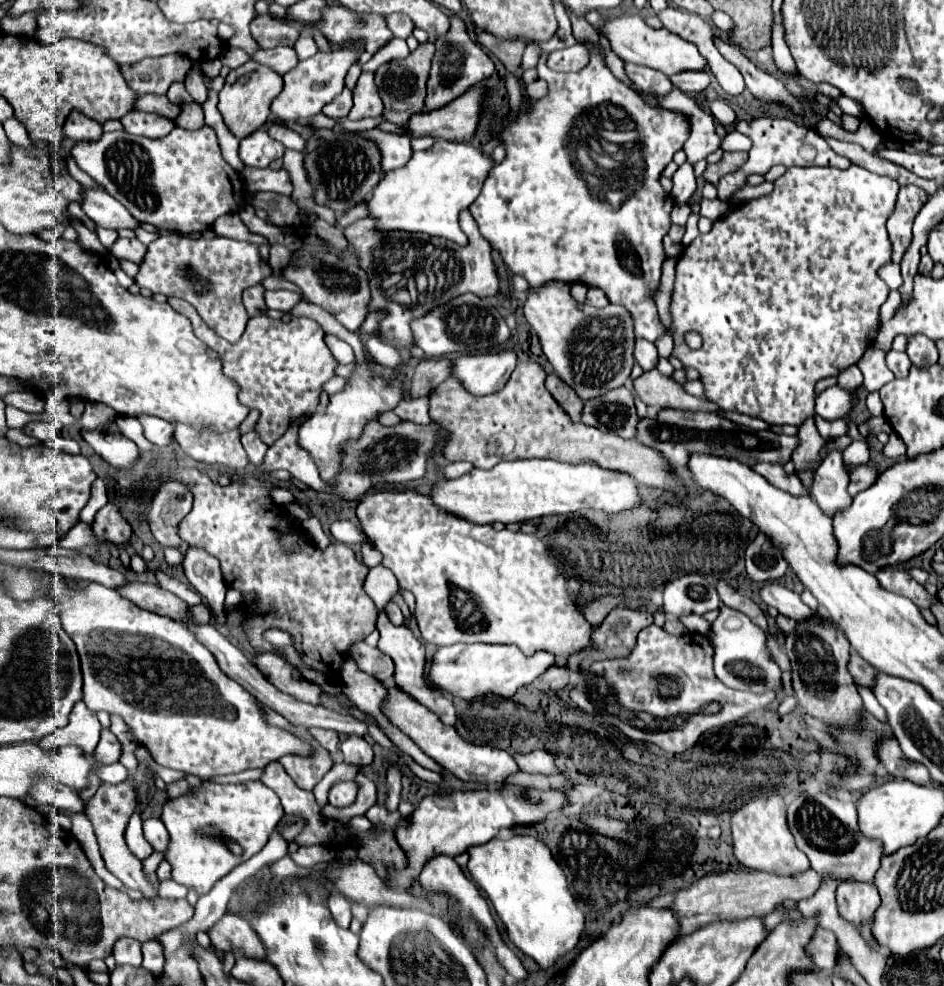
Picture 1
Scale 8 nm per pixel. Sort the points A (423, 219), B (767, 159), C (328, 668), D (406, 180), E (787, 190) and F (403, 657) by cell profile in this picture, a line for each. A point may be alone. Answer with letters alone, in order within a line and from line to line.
A D
B
C
E
F

